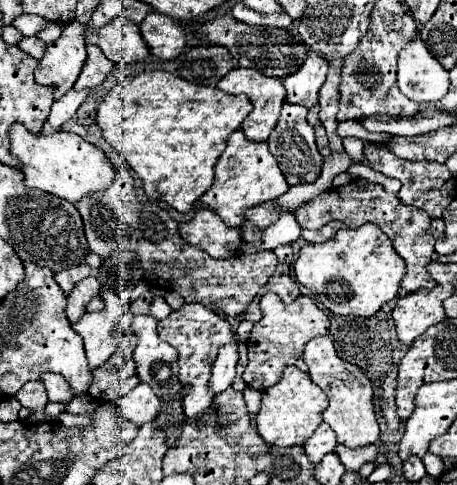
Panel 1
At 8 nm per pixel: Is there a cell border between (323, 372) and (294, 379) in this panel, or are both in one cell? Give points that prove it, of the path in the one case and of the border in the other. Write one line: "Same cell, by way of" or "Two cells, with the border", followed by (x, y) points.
Two cells, with the border (307, 371), (311, 380), (327, 395), (328, 406), (322, 415), (324, 421)

